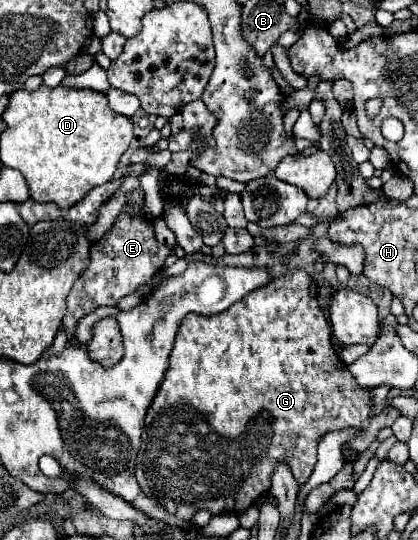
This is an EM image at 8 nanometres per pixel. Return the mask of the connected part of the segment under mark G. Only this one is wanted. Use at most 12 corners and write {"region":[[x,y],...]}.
{"region":[[292,270],[188,314],[140,488],[240,514],[372,412]]}

